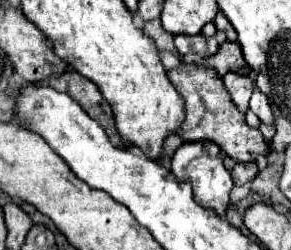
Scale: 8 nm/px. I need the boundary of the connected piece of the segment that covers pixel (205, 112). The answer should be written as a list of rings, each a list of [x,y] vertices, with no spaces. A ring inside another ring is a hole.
[[[179,64],[177,68],[169,70],[169,80],[177,86],[177,92],[185,100],[185,120],[175,130],[185,142],[195,140],[209,140],[221,146],[221,150],[237,160],[237,162],[253,162],[257,154],[269,154],[269,146],[265,144],[259,130],[253,130],[245,124],[245,116],[231,104],[227,90],[219,76],[211,72],[211,68],[197,66],[197,64]]]

